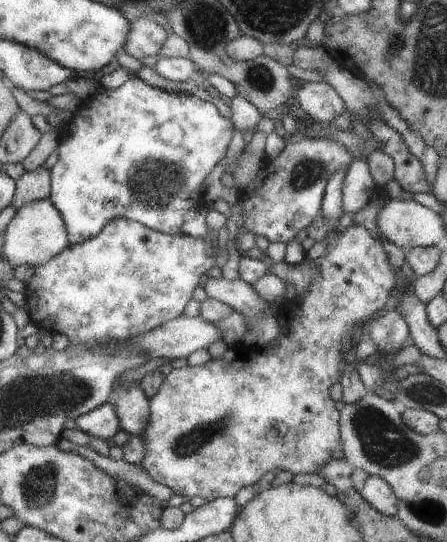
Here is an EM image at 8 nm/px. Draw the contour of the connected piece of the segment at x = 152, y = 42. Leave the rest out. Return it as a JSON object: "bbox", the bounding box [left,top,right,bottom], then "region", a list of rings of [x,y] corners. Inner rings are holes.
{"bbox":[121,17,168,59],"region":[[[139,17],[130,24],[130,30],[121,52],[136,59],[147,55],[157,55],[168,36],[167,31],[160,24],[145,17]]]}

